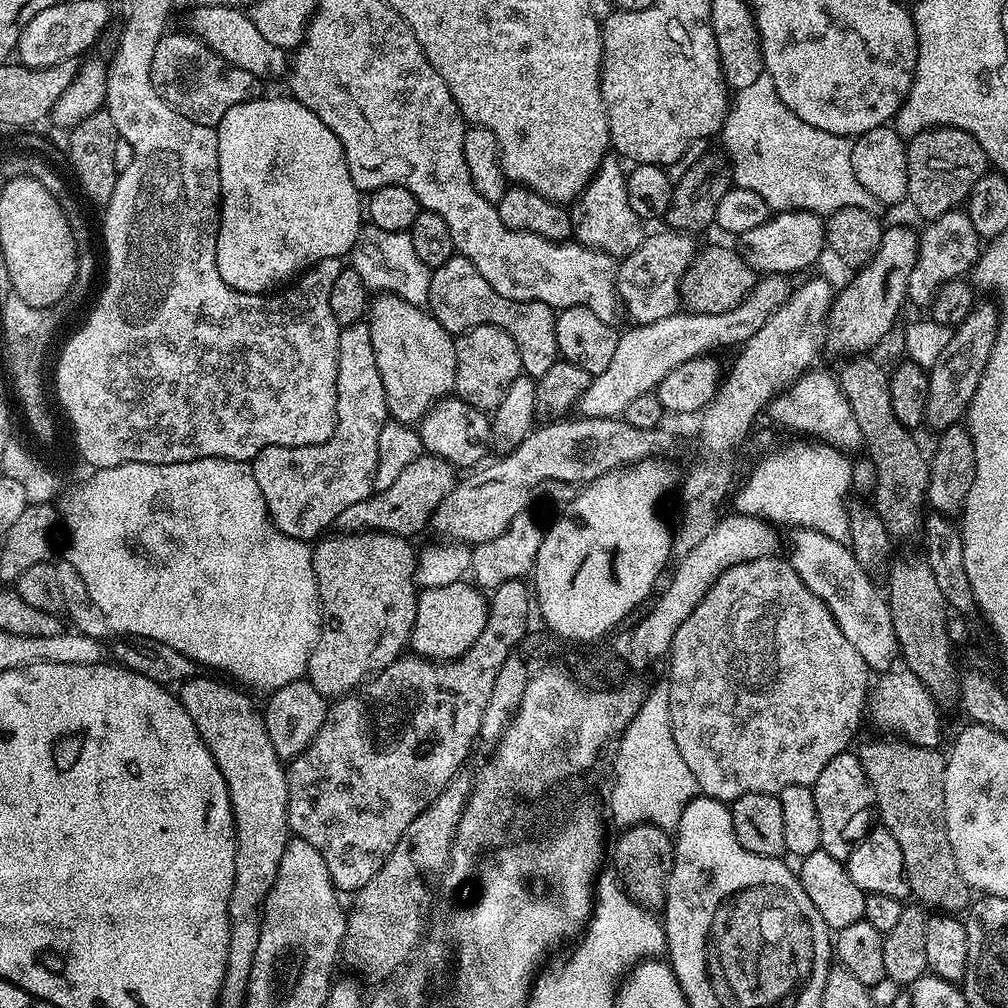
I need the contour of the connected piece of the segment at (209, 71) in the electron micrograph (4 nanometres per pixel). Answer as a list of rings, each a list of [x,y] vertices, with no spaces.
[[[169,31],[154,46],[154,62],[150,62],[150,78],[154,90],[178,114],[198,122],[202,126],[215,128],[226,118],[226,110],[257,95],[258,81],[254,74],[227,64],[208,44],[204,44],[187,31]]]

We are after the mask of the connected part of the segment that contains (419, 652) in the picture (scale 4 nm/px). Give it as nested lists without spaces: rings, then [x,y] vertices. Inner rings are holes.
[[[459,580],[450,586],[425,588],[416,597],[416,617],[412,627],[410,648],[417,656],[426,660],[456,660],[474,642],[488,621],[489,601],[484,600],[485,593],[475,583]]]

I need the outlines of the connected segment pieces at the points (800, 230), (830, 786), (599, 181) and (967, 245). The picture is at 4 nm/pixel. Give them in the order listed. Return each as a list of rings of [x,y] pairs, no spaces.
[[[798,209],[789,212],[777,212],[769,215],[768,221],[762,226],[754,226],[754,230],[739,233],[738,251],[757,274],[793,274],[792,272],[810,267],[823,252],[826,252],[825,223],[825,217],[818,212]]]
[[[849,750],[830,758],[830,762],[826,762],[826,770],[818,774],[811,789],[814,806],[818,806],[818,823],[822,830],[820,851],[830,854],[830,858],[847,861],[856,843],[873,827],[876,807],[876,795],[872,793],[870,782],[862,770],[859,755]]]
[[[604,159],[600,164],[600,169],[592,177],[592,181],[584,187],[583,194],[574,204],[575,239],[588,248],[597,248],[599,252],[606,252],[613,258],[623,258],[630,255],[644,241],[646,235],[645,225],[640,216],[634,214],[634,210],[626,198],[628,178],[626,168],[623,166],[625,167],[619,159]]]
[[[953,210],[938,218],[927,221],[919,233],[918,258],[914,270],[910,272],[908,283],[908,300],[911,303],[931,305],[938,291],[948,280],[967,277],[975,268],[982,251],[982,238],[974,230],[967,211]]]

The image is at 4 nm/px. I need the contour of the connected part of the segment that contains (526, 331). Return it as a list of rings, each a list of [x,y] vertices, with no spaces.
[[[454,254],[442,266],[432,269],[430,278],[430,294],[427,307],[432,317],[447,332],[459,334],[468,332],[474,326],[498,326],[514,338],[518,346],[518,354],[522,358],[525,377],[539,378],[554,366],[560,351],[558,350],[558,334],[556,333],[556,312],[546,302],[518,302],[510,298],[502,298],[482,274],[478,274],[478,266],[465,256]]]

